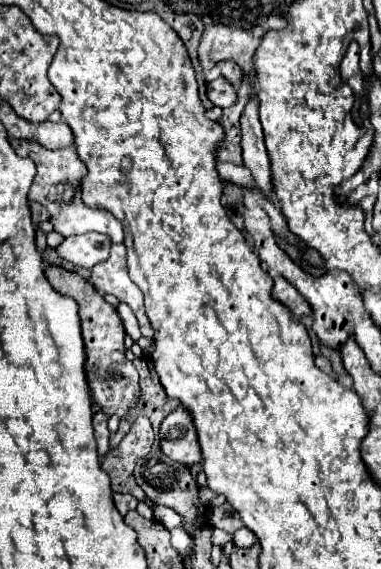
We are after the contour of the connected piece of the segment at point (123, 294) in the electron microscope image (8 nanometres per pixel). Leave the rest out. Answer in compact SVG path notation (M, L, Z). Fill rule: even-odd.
M123 243L113 245L109 259L105 263L99 263L99 265L93 267L91 283L95 285L95 289L101 295L113 293L119 301L127 303L133 309L133 313L139 321L141 335L147 337L147 339L153 339L153 329L151 329L151 323L149 323L149 319L145 315L145 307L143 307L143 293L139 291L139 287L127 275Z

